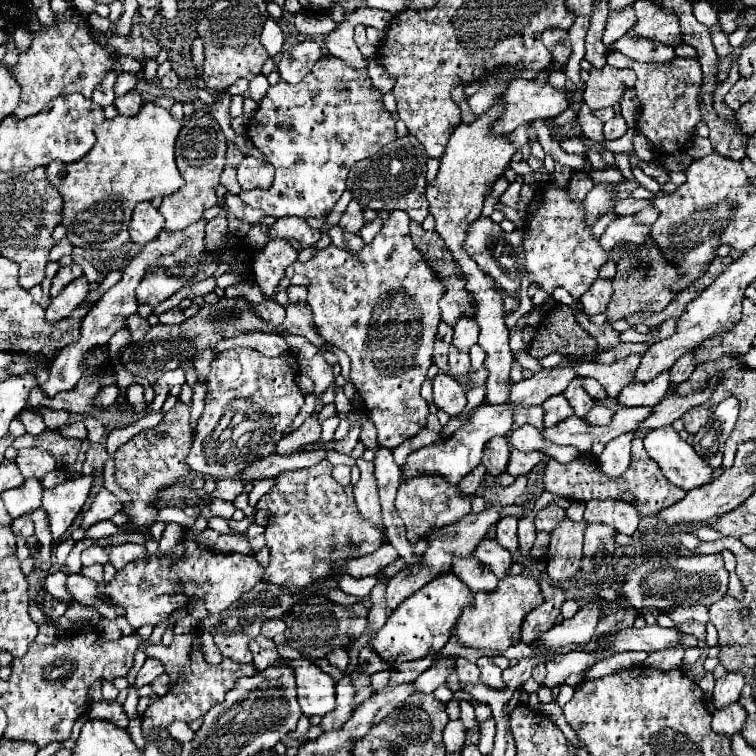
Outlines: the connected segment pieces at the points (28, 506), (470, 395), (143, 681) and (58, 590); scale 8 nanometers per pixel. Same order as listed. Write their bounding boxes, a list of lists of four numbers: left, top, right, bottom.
[[2,480,42,518],[464,387,486,413],[128,658,164,690],[44,572,74,604]]

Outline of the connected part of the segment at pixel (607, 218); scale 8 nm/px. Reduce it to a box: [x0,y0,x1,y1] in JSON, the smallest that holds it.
[592,213,619,239]

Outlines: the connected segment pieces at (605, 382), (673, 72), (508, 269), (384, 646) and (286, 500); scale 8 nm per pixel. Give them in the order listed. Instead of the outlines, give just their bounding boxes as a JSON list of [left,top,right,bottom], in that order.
[[574,354,642,398],[608,52,702,154],[464,216,526,292],[374,572,474,666],[264,460,382,588]]

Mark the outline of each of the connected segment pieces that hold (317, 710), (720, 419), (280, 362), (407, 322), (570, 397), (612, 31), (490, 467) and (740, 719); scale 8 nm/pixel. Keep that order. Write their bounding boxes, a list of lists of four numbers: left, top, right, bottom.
[[286,660,334,716],[692,396,740,468],[186,348,304,480],[288,210,442,448],[564,378,594,418],[602,8,634,48],[482,436,510,476],[712,704,746,738]]

